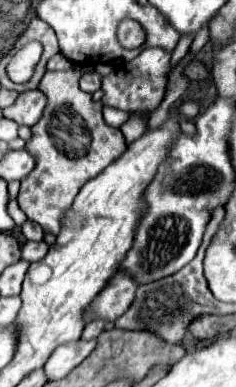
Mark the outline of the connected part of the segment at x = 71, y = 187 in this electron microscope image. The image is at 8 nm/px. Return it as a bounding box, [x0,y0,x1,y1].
[18,69,126,235]

